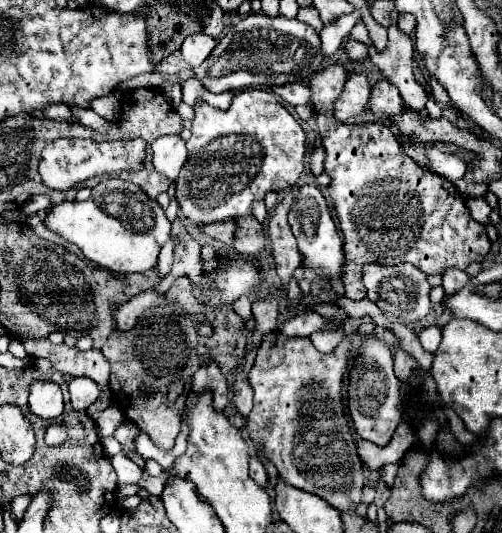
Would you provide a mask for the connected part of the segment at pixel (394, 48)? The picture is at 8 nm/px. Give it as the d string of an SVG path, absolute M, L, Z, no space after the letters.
M391 26L387 48L379 52L375 46L369 46L369 58L385 74L385 78L399 88L411 110L425 108L429 96L413 78L413 40L407 34L403 34L397 26Z

